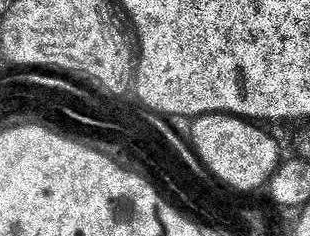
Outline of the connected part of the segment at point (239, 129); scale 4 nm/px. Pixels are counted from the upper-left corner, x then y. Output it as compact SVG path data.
M214 117L199 121L195 129L195 137L210 165L214 166L226 181L233 181L234 185L247 190L262 182L263 178L275 170L280 162L277 143L262 129L265 128L240 117L233 117L231 121Z

